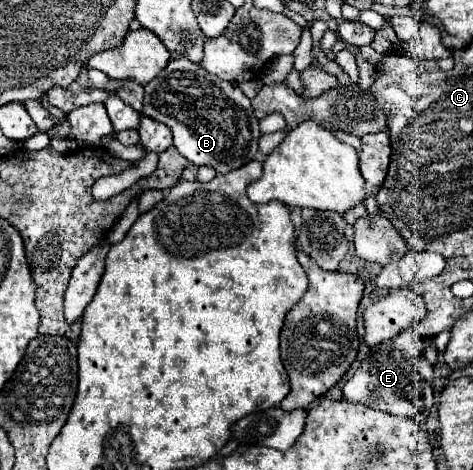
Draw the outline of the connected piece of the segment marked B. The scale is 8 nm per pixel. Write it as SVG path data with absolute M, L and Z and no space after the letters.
M185 57L171 59L169 65L159 73L159 77L155 77L149 85L145 85L143 115L171 129L173 145L187 161L195 165L209 165L217 173L229 173L229 171L239 169L241 165L253 161L259 151L257 143L259 143L261 131L259 131L259 121L255 121L251 101L241 93L237 85L203 71L203 67L187 61Z

